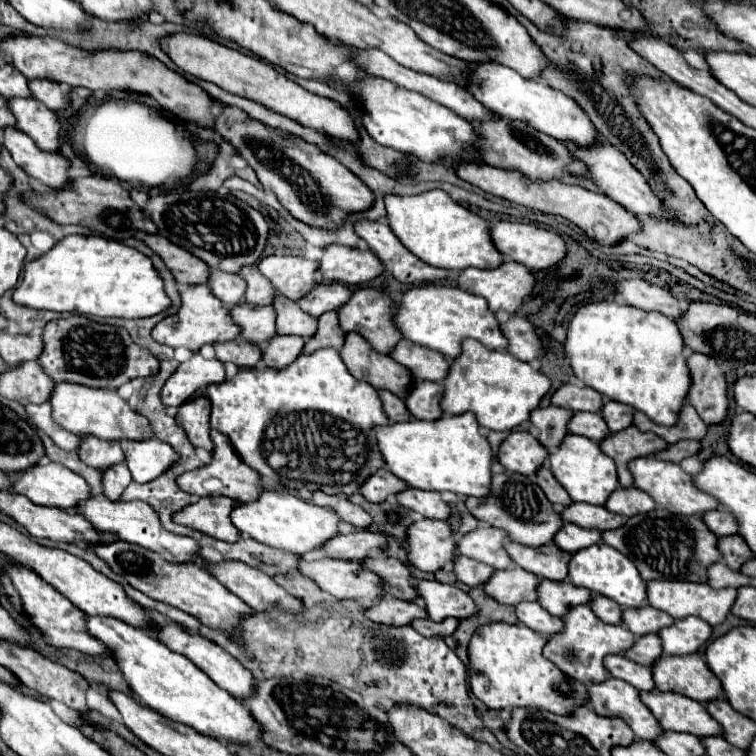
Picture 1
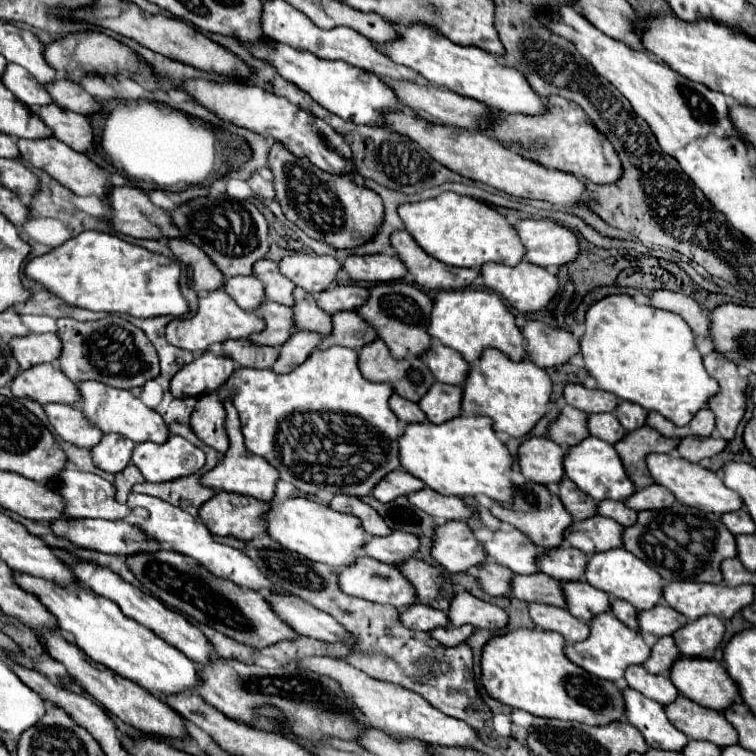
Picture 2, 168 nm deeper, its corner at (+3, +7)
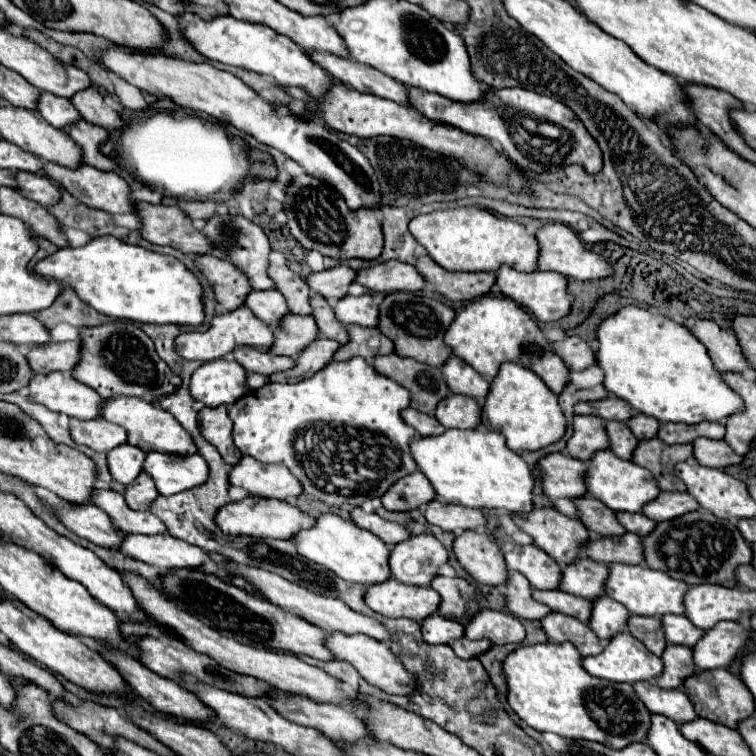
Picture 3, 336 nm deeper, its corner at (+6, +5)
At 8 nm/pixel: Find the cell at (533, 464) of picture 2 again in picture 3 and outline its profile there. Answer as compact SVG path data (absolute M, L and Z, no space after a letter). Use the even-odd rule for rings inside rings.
M548 454L538 462L544 494L550 500L570 498L576 500L588 494L584 476L588 472L588 462L570 458L566 454Z

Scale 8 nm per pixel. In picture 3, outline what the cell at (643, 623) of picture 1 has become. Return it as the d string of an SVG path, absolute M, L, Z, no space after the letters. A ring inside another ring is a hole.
M664 616L662 618L666 640L670 644L682 644L694 648L694 644L704 636L704 630L696 628L686 616Z

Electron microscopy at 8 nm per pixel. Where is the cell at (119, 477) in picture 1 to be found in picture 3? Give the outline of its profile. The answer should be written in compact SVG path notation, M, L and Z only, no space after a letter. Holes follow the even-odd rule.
M142 472L138 476L138 480L132 482L132 486L128 486L124 492L124 498L132 510L148 508L158 496L160 496L160 492L156 492L156 484L154 484L152 476L148 476L146 472Z

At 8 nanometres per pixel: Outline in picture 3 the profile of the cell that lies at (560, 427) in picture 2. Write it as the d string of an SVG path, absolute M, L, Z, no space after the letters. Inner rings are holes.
M576 416L574 434L568 440L568 454L578 460L590 460L598 450L608 450L610 446L606 434L606 422L596 416Z

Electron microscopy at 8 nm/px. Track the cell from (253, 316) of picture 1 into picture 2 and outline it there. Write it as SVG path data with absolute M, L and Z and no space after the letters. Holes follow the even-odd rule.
M265 300L257 308L257 312L261 314L261 318L265 322L265 330L249 336L249 340L255 344L281 346L291 336L291 332L295 330L293 322L291 322L291 308L289 306Z

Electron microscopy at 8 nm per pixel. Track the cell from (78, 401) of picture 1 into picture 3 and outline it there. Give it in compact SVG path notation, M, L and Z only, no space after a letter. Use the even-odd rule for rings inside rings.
M116 396L112 400L106 400L102 406L102 418L126 428L128 444L132 444L144 452L166 452L166 454L180 454L180 456L198 452L192 436L178 424L178 420L170 412L166 412L162 408L154 408L154 404L150 404L142 398Z

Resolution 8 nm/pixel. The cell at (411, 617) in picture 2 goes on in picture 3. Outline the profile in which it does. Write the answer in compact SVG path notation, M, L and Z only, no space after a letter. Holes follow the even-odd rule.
M436 614L428 616L428 620L422 622L422 636L428 640L428 644L452 644L464 636L464 626L456 620L448 620Z

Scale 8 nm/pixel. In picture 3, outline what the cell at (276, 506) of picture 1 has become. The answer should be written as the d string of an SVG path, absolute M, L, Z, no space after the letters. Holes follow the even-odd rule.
M336 514L318 516L316 526L310 530L298 532L292 538L292 542L296 544L296 548L302 556L306 556L308 560L312 560L316 564L326 566L328 570L332 570L334 574L338 574L340 578L344 578L348 582L372 586L372 584L382 584L384 580L388 580L392 576L390 566L388 566L390 546L386 542L382 542L378 536L374 536L372 532L358 528L354 522L346 522Z

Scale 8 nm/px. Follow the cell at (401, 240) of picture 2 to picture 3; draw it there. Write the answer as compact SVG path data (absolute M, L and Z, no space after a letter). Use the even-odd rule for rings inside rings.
M430 256L420 258L416 268L422 272L426 282L436 286L436 292L452 302L470 302L474 298L486 296L496 284L494 272L448 272L440 268Z

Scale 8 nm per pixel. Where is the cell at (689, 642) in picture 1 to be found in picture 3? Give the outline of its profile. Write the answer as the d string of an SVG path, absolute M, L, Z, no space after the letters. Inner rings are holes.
M722 622L706 630L704 640L694 648L694 662L700 670L728 668L748 642L750 630L738 622Z

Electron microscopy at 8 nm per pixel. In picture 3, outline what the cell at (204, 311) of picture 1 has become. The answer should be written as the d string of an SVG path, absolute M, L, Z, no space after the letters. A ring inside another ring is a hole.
M246 306L236 310L236 312L228 312L228 314L218 314L212 320L212 328L206 332L186 332L180 334L176 338L176 352L182 358L188 360L202 360L202 362L212 362L218 360L222 356L226 356L228 352L232 352L236 346L252 346L252 348L260 348L260 350L270 350L274 342L274 332L268 324L264 324L262 320L258 320Z

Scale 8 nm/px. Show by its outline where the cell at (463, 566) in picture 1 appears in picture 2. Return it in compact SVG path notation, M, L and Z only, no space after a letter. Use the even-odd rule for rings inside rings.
M483 562L477 566L479 576L477 584L491 596L511 596L509 592L509 580L511 580L511 570L495 564L495 562Z

